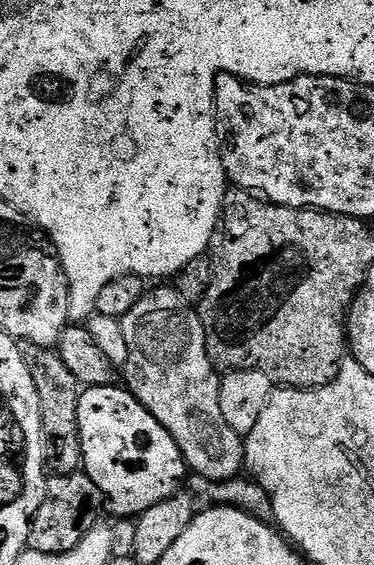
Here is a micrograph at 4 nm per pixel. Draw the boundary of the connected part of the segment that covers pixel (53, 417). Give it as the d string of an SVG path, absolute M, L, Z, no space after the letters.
M27 340L19 343L18 349L36 382L40 394L40 418L42 419L42 458L47 469L53 475L72 474L82 468L82 439L78 425L78 398L80 385L78 380L64 366L54 348L36 346Z

